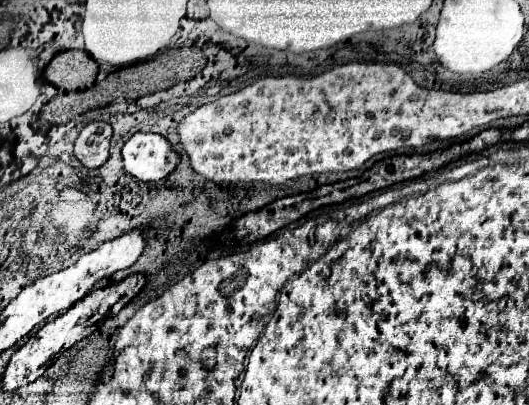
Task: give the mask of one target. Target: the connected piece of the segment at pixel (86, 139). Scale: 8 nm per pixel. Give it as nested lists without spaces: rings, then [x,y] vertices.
[[[95,121],[83,127],[79,137],[75,139],[75,157],[87,169],[97,169],[109,159],[109,143],[111,143],[111,125],[105,121]]]

